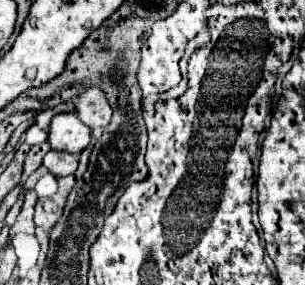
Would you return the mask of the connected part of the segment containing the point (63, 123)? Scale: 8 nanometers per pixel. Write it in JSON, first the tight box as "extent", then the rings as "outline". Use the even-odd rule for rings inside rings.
{"extent":[49,113,91,153],"outline":[[[61,113],[55,115],[49,125],[49,143],[57,151],[69,151],[69,153],[81,153],[87,149],[91,141],[91,129],[83,125],[77,115],[73,113]]]}

